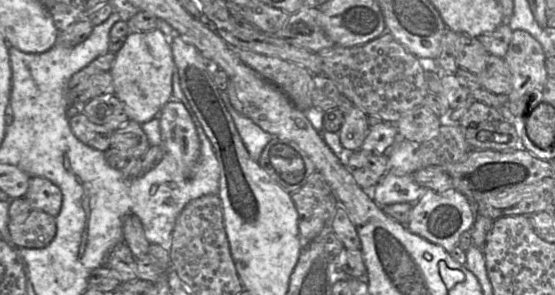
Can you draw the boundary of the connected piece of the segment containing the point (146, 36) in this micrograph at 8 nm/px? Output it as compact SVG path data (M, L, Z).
M159 29L131 33L125 37L124 45L115 55L110 70L114 94L122 102L129 120L139 124L159 116L163 106L172 99L172 77L175 63L171 46Z

